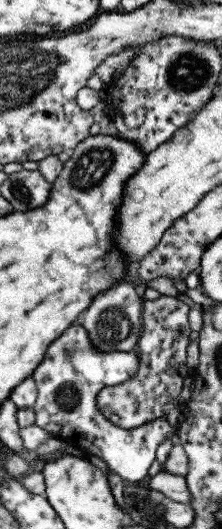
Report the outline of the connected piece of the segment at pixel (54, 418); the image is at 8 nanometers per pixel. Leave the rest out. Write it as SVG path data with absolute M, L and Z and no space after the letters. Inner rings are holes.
M69 326L44 352L43 360L30 374L36 386L36 399L32 406L34 425L58 437L85 448L93 456L105 462L126 483L141 481L153 462L157 445L163 439L177 442L175 427L167 424L164 417L151 420L131 429L119 428L109 422L95 406L96 394L103 387L121 384L137 370L135 352L101 352L87 338L80 326Z

